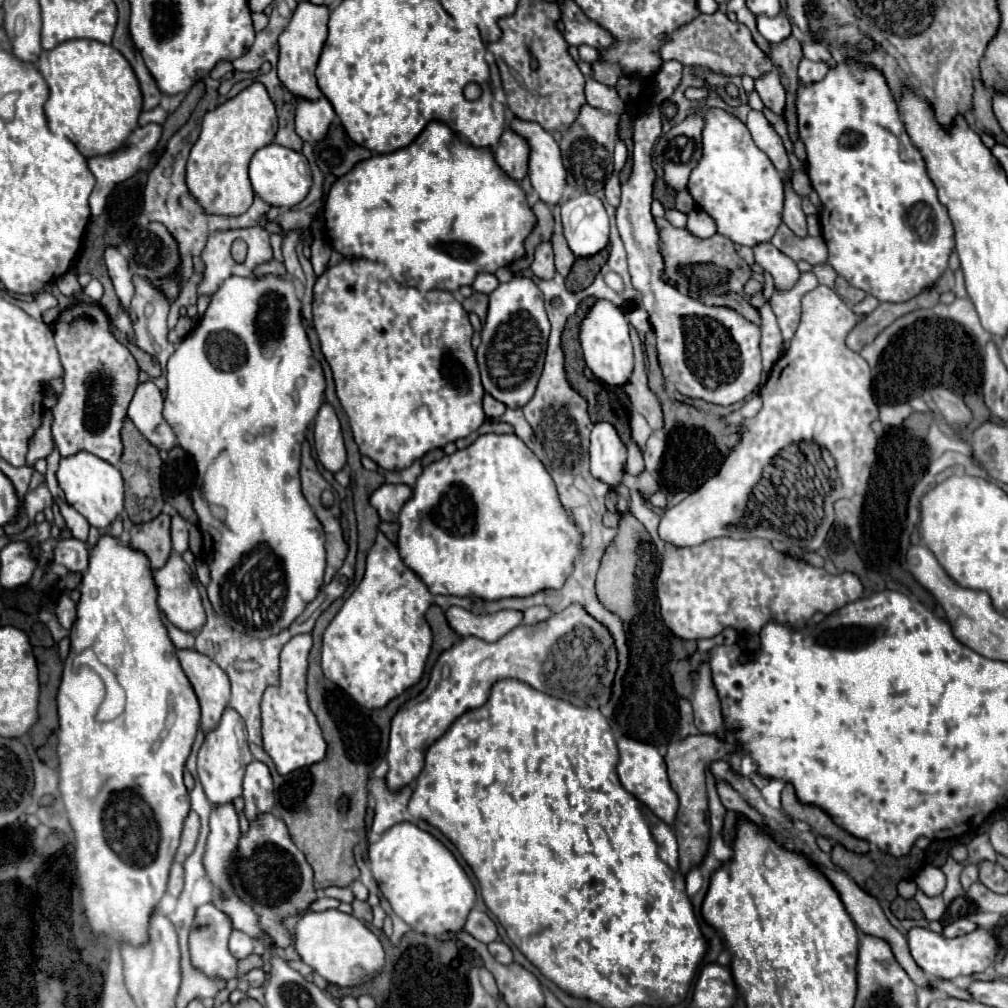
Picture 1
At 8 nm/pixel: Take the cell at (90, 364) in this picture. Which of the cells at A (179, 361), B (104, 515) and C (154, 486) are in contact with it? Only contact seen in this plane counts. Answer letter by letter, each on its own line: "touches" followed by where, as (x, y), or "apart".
A: apart
B: touches (93, 454)
C: touches (120, 432)

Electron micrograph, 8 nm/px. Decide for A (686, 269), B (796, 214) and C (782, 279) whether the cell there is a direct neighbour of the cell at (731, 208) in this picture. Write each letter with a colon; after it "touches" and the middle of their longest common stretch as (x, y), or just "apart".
A: touches (728, 238)
B: touches (783, 201)
C: touches (760, 243)

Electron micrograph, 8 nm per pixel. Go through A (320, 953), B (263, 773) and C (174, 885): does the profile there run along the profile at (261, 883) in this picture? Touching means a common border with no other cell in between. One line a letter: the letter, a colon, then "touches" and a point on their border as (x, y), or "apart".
A: touches (291, 938)
B: touches (261, 815)
C: apart

